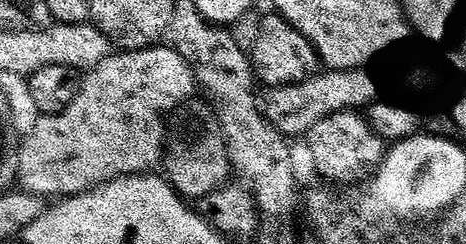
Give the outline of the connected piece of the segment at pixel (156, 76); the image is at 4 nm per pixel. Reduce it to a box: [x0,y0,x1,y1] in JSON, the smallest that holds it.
[16,45,198,197]

